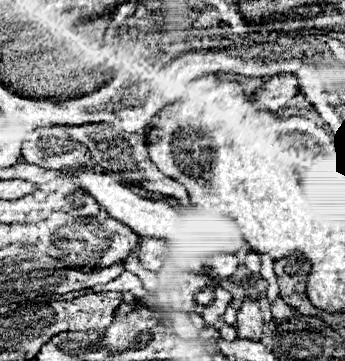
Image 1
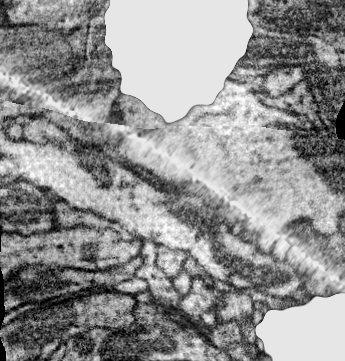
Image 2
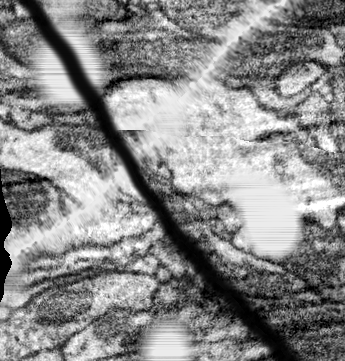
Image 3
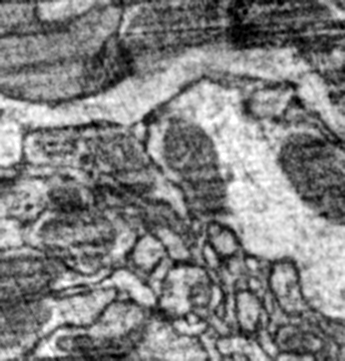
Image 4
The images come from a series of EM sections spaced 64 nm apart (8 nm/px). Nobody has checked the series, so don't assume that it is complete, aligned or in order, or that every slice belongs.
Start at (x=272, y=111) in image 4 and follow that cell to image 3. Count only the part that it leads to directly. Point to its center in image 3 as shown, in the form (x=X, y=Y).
(x=300, y=77)

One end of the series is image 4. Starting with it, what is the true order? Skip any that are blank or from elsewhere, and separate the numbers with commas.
4, 1, 2, 3

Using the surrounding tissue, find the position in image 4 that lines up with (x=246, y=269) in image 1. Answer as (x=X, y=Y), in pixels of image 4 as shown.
(x=241, y=266)

